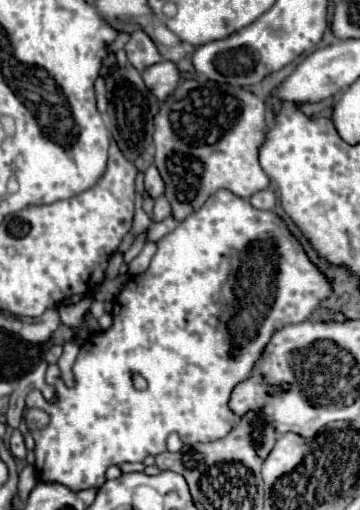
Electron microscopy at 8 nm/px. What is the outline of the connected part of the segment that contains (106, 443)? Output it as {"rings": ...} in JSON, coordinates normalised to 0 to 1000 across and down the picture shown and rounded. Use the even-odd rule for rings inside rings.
{"rings":[[[603,375],[569,394],[553,414],[497,433],[475,457],[436,473],[436,496],[419,508],[414,527],[397,539],[364,543],[319,582],[314,637],[297,649],[281,649],[264,661],[242,665],[219,684],[203,716],[203,759],[186,759],[175,751],[158,716],[136,716],[125,747],[158,759],[164,786],[153,794],[136,794],[103,763],[75,775],[75,798],[119,802],[142,818],[131,837],[92,849],[103,896],[97,920],[108,927],[108,939],[125,947],[169,947],[203,963],[247,955],[275,959],[292,947],[292,924],[308,912],[397,904],[408,892],[431,896],[453,888],[458,865],[481,845],[497,849],[514,873],[553,865],[575,869],[625,857],[664,822],[636,802],[647,759],[692,743],[703,731],[703,712],[725,700],[725,688],[742,680],[764,649],[814,633],[853,629],[864,614],[919,582],[919,575],[919,551],[881,527],[875,516],[864,516],[842,492],[842,480],[803,457],[797,437],[775,422],[758,414],[708,410],[686,390],[669,390],[642,375]],[[708,469],[764,473],[769,500],[758,500],[758,476],[703,476],[703,484],[681,492],[681,484]],[[647,508],[669,508],[664,524],[647,524]],[[619,555],[631,571],[614,578]],[[364,731],[386,731],[408,743],[403,767],[381,767],[369,759]]]}

